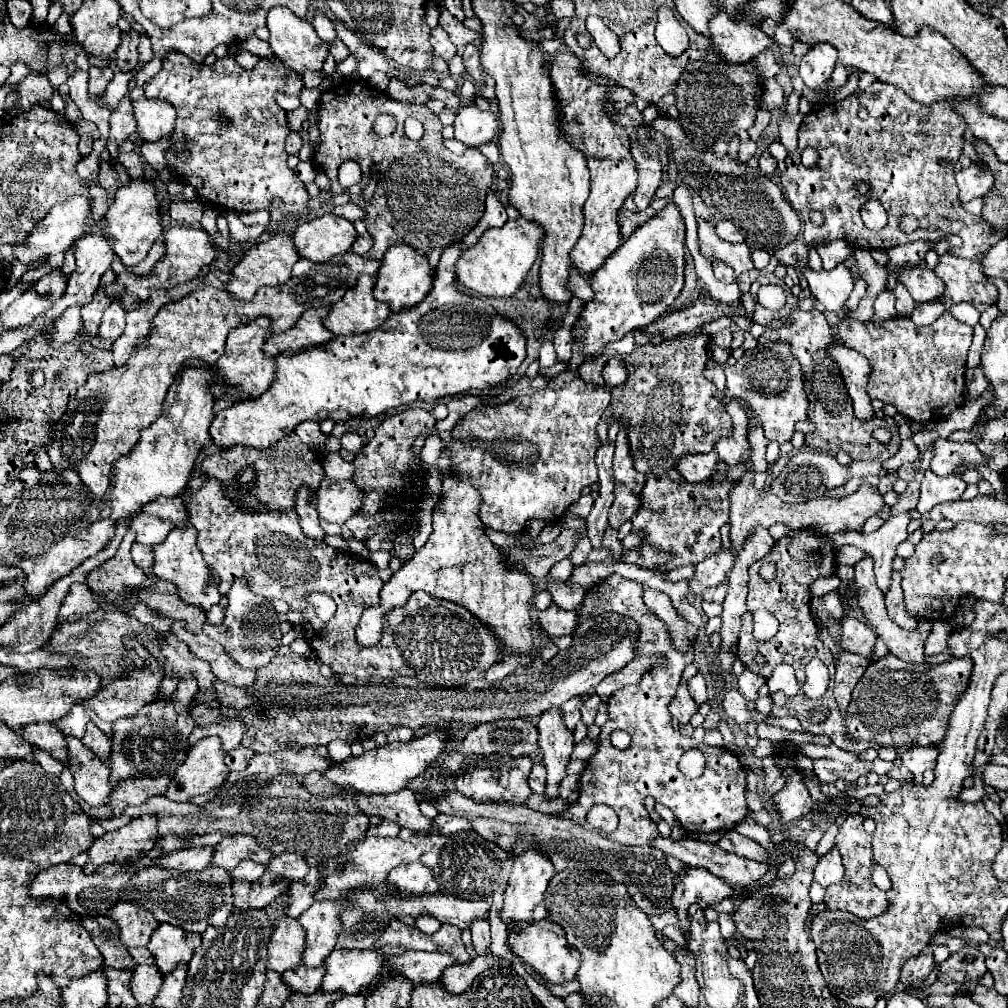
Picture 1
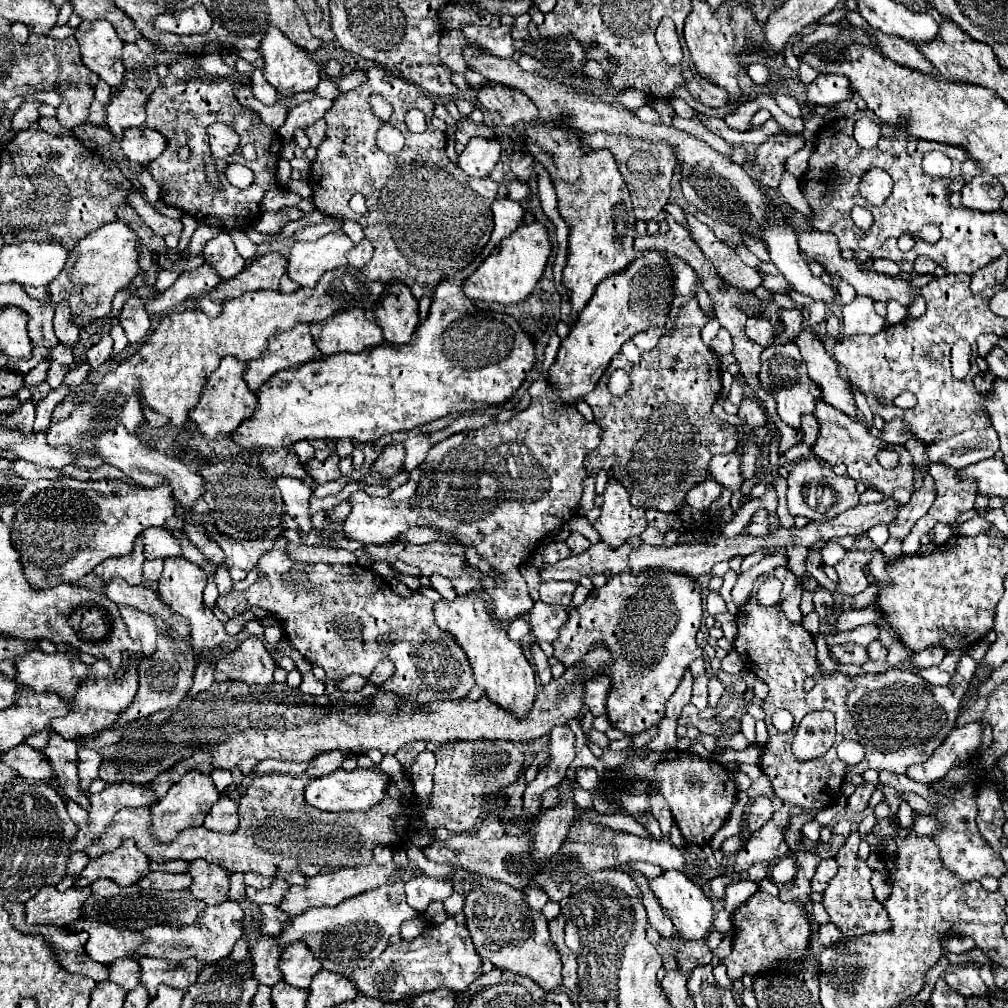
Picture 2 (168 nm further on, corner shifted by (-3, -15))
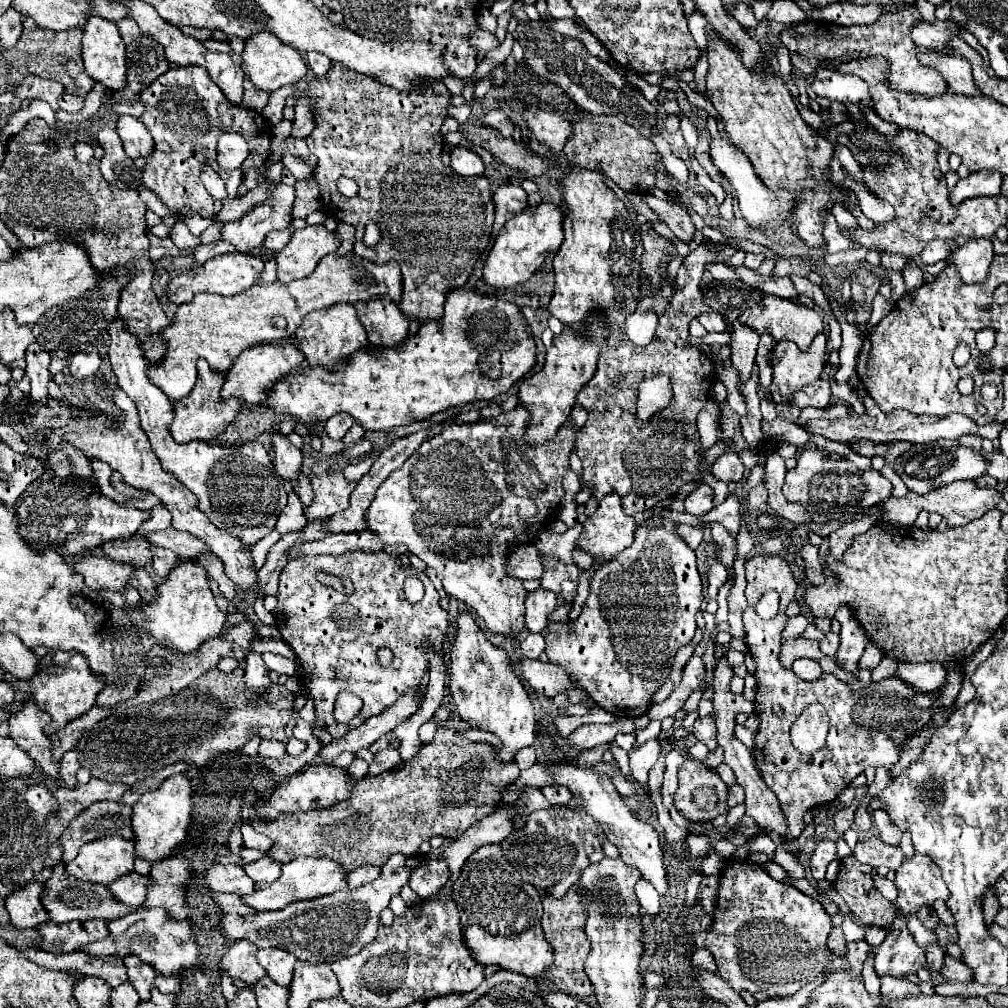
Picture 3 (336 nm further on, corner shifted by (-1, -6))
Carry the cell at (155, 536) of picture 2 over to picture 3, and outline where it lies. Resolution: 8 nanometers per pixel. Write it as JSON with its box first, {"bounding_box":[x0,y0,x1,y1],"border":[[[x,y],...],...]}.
{"bounding_box":[144,526,210,558],"border":[[[172,526],[166,530],[160,530],[160,532],[148,532],[144,538],[154,546],[162,546],[162,548],[176,552],[180,558],[194,558],[194,554],[210,552],[210,548],[200,538],[180,532]]]}

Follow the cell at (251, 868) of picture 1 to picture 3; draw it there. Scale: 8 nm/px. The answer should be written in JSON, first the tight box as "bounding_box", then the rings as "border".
{"bounding_box":[244,856,280,884],"border":[[[264,856],[262,860],[246,864],[244,870],[258,884],[262,884],[262,882],[274,882],[278,878],[278,874],[280,874],[280,862],[276,862],[270,856]]]}

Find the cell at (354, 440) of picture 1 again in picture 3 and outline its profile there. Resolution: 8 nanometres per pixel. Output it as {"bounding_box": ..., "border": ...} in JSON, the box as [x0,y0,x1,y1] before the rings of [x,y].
{"bounding_box":[324,414,354,440],"border":[[[336,414],[334,418],[330,418],[330,422],[324,424],[324,430],[332,440],[342,440],[352,424],[354,424],[354,418],[350,418],[348,414]]]}

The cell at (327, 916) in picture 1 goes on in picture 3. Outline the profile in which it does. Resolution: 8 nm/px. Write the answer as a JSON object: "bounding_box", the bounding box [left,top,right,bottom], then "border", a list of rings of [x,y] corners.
{"bounding_box":[256,948,298,986],"border":[[[266,948],[266,950],[258,950],[256,958],[274,982],[278,982],[280,986],[290,986],[294,978],[294,966],[298,962],[294,954],[282,948]]]}

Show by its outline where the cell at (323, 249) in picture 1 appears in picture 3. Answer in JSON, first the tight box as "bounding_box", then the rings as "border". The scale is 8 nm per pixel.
{"bounding_box":[276,224,338,284],"border":[[[322,224],[294,230],[292,240],[276,254],[278,280],[288,284],[296,278],[310,276],[318,266],[320,258],[336,252],[338,244],[338,232],[328,232]]]}

